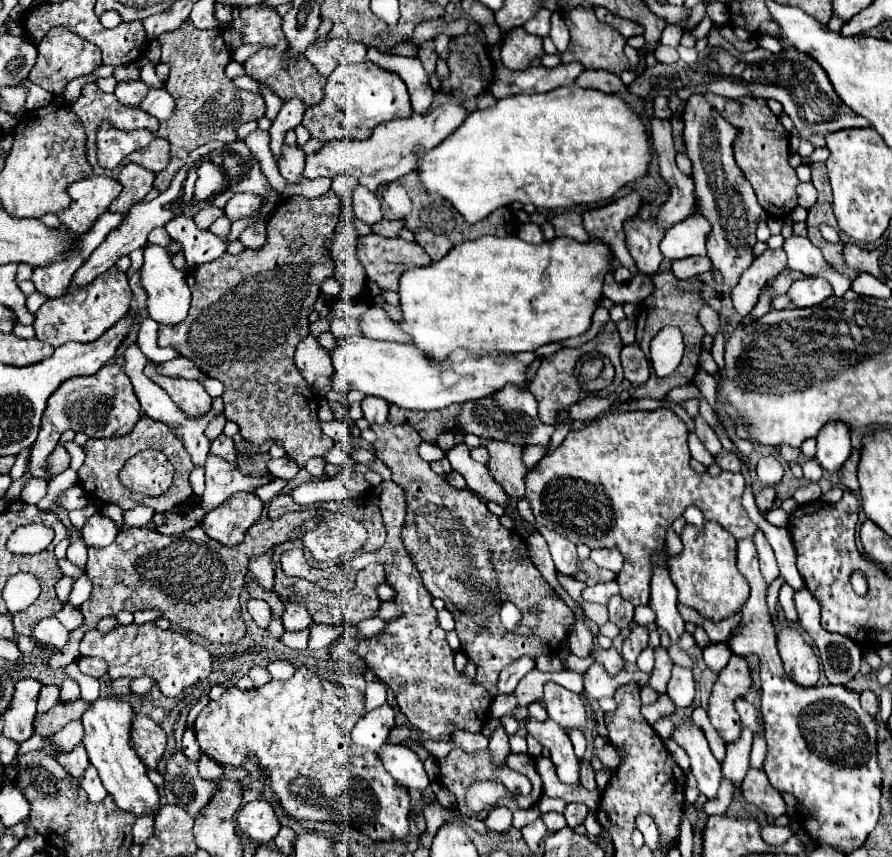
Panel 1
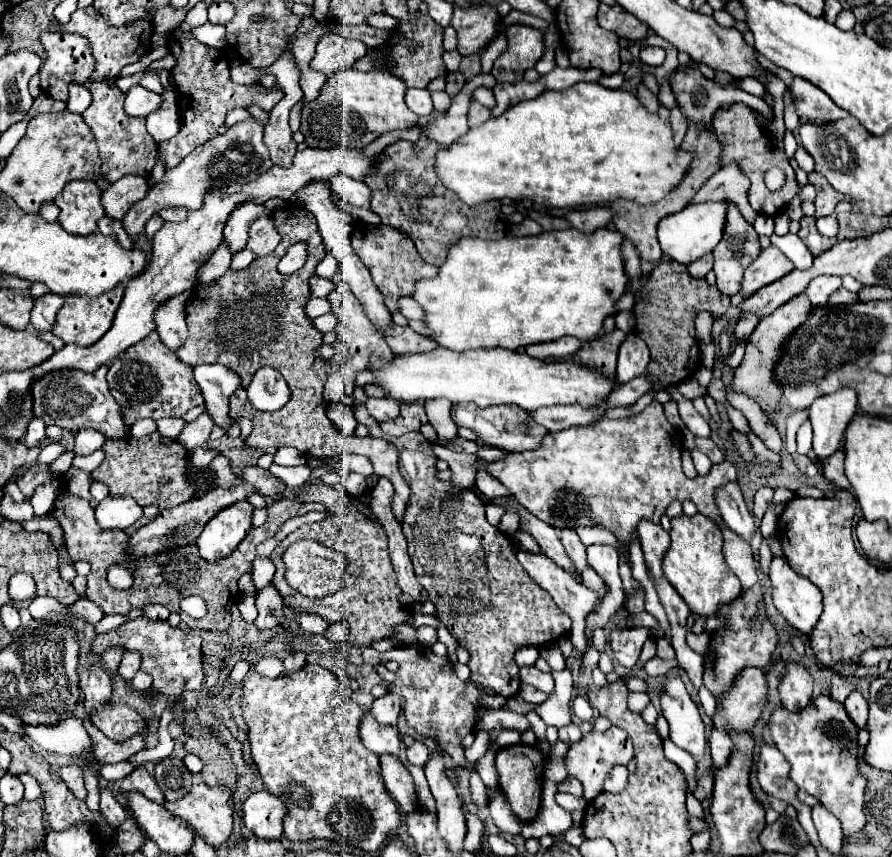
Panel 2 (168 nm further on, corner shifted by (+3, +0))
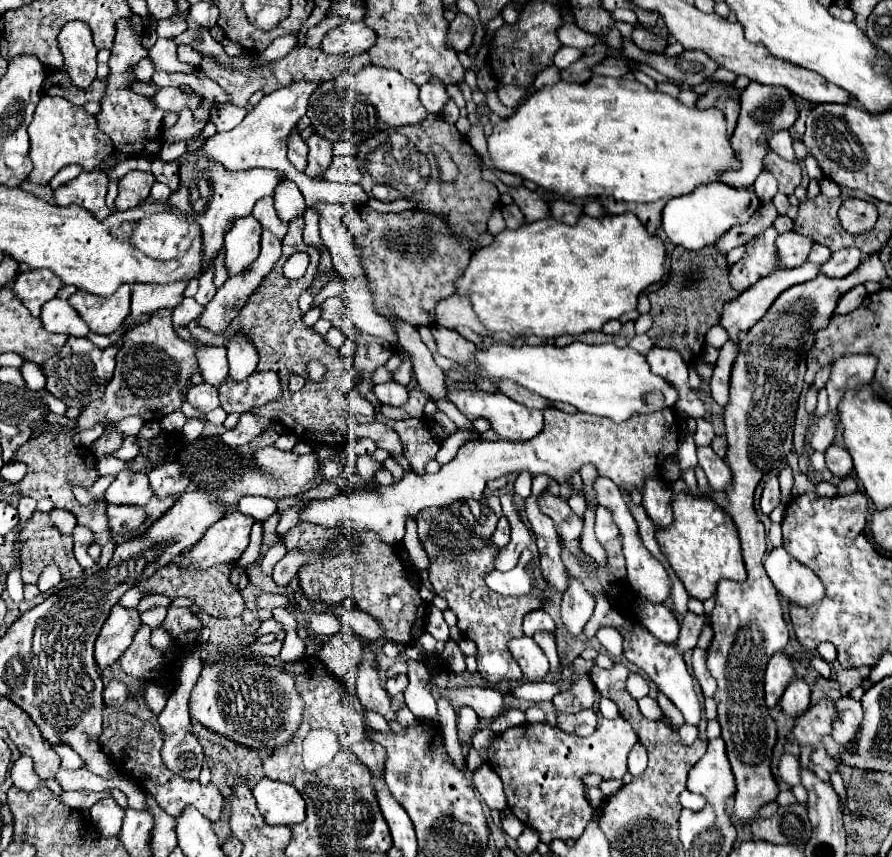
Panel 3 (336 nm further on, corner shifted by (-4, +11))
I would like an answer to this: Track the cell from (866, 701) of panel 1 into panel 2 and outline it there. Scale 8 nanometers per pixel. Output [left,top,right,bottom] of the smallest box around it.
[845,691,869,729]

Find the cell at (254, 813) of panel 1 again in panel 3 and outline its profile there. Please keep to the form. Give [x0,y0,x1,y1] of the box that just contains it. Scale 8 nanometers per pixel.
[252,778,306,826]

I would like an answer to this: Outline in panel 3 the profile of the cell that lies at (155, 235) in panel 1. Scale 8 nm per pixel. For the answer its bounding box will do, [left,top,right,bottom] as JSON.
[150,181,172,202]

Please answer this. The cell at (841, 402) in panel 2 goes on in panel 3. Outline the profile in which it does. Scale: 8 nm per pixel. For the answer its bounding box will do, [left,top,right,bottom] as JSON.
[826,354,876,412]

